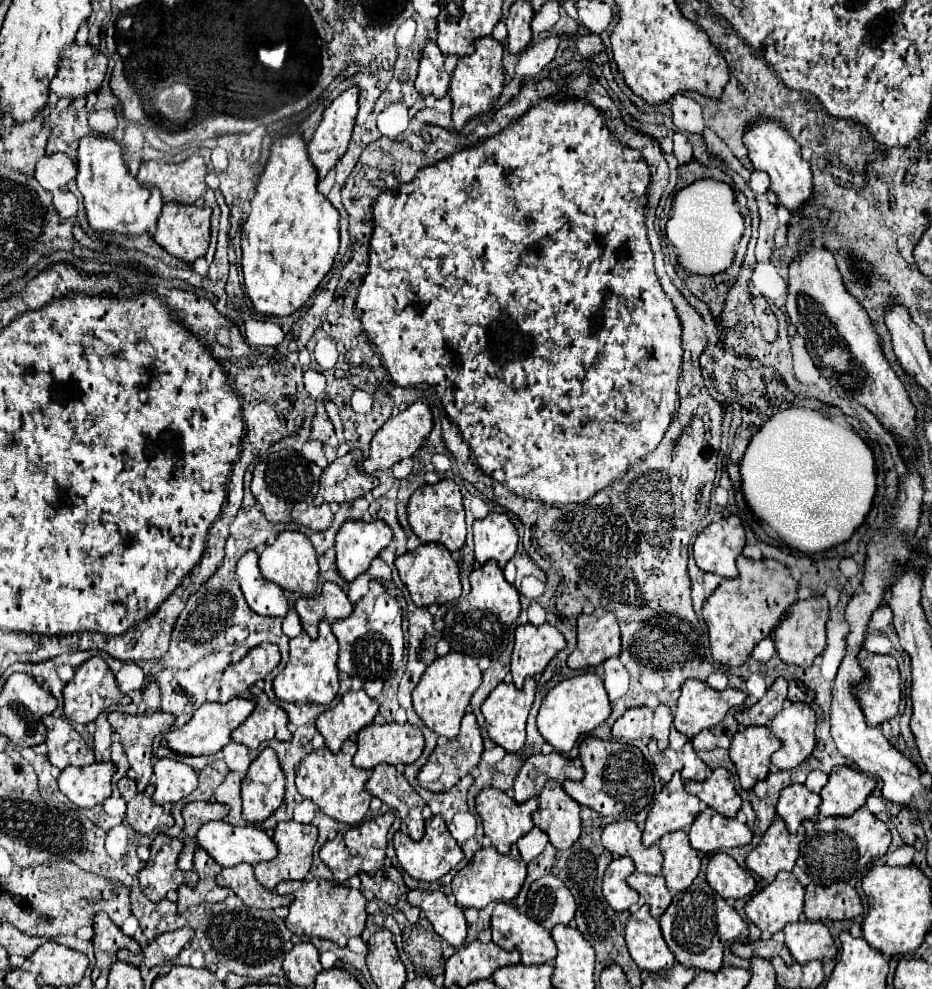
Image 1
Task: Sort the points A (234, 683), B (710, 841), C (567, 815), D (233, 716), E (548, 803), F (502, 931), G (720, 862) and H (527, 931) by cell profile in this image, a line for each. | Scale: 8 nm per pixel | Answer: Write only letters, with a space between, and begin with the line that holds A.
A
B
C E
D
F H
G

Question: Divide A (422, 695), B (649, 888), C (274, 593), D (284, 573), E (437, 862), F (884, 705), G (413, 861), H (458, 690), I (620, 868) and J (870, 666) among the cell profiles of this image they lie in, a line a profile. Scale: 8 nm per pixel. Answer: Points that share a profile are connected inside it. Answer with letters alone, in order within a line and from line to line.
A H
B
C
D
E G
F J
I

